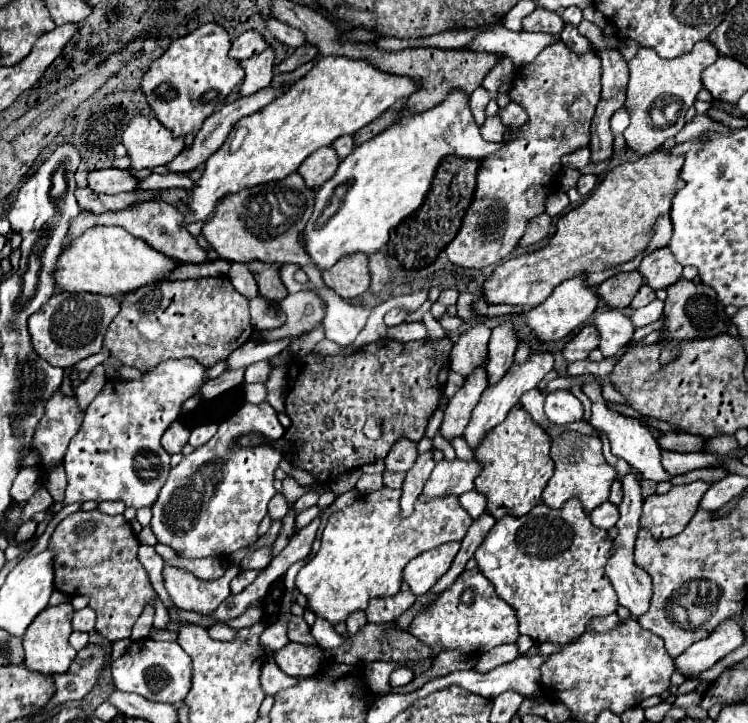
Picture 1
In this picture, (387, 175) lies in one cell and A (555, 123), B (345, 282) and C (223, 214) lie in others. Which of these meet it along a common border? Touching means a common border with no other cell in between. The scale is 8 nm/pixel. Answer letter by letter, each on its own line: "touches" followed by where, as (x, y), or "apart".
A: touches (491, 154)
B: touches (345, 255)
C: touches (311, 259)

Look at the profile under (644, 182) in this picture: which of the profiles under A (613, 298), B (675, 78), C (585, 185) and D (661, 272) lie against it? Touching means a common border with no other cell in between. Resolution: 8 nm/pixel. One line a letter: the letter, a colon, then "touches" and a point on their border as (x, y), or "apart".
A: touches (616, 274)
B: touches (655, 150)
C: touches (594, 189)
D: touches (650, 252)

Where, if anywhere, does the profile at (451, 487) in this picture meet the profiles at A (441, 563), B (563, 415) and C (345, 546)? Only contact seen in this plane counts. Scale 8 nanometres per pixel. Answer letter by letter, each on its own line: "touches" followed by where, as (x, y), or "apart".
A: apart
B: apart
C: touches (438, 496)

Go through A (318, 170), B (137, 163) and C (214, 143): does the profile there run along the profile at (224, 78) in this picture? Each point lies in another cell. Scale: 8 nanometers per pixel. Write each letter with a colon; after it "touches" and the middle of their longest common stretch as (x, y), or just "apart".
A: apart
B: touches (166, 127)
C: touches (208, 116)

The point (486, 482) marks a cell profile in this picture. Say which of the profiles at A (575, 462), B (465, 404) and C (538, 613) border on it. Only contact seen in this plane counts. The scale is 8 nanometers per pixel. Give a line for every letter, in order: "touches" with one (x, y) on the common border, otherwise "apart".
A: touches (554, 469)
B: apart
C: touches (522, 515)

